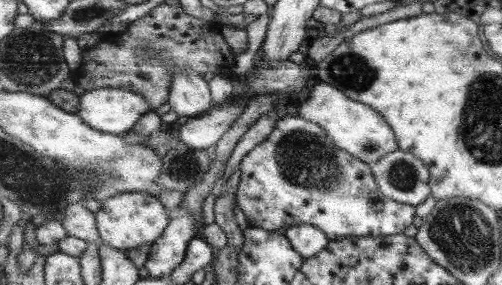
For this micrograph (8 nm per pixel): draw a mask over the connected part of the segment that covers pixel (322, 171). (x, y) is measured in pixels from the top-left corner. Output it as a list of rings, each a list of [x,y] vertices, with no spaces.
[[[299,115],[279,119],[272,133],[246,154],[239,170],[241,182],[236,193],[236,206],[245,214],[251,227],[271,233],[279,228],[311,224],[325,232],[329,241],[346,237],[377,238],[403,234],[415,220],[416,206],[387,198],[379,190],[369,164],[352,157],[347,151],[337,150],[325,130]]]

